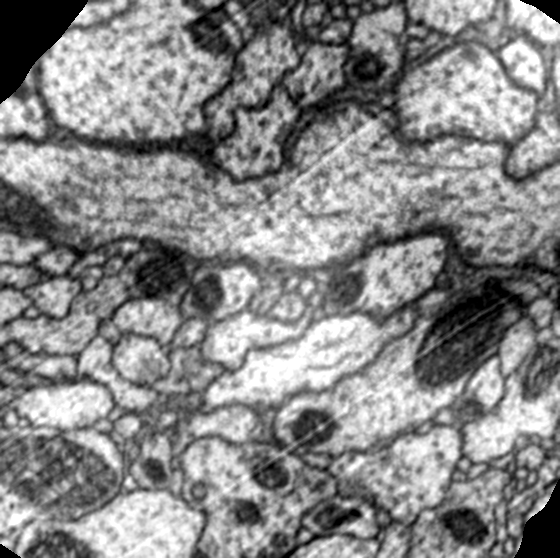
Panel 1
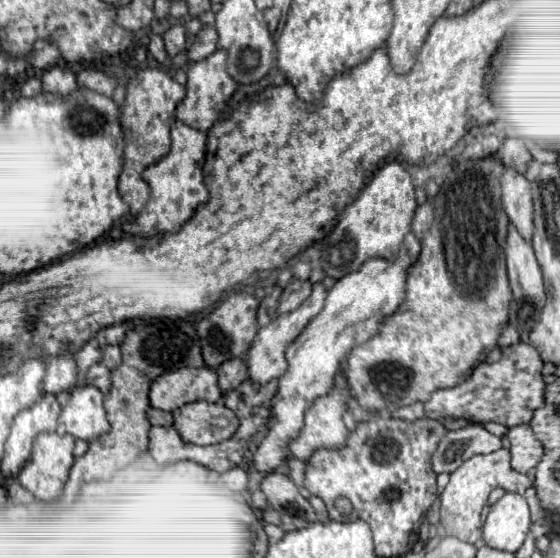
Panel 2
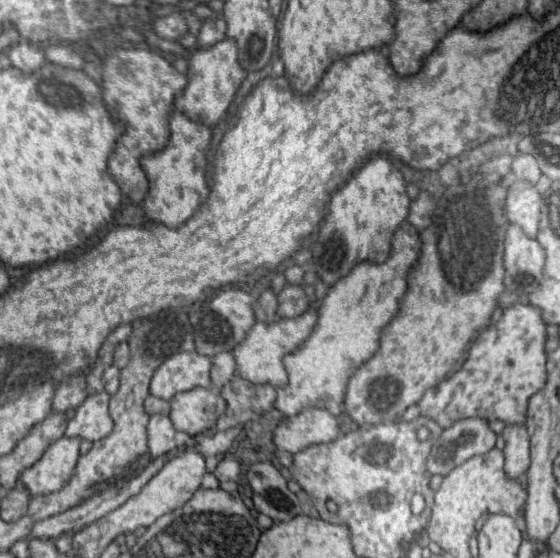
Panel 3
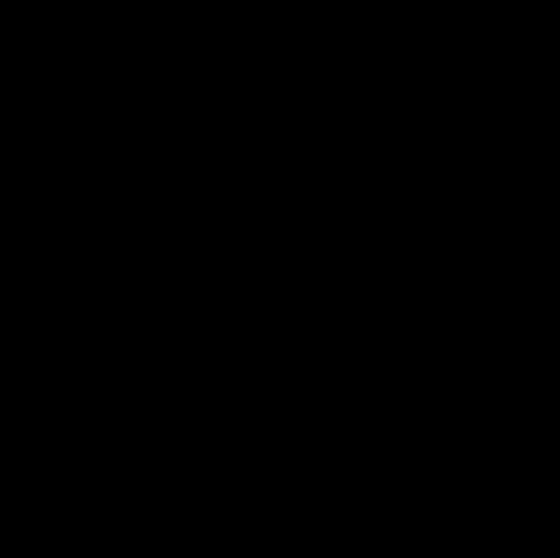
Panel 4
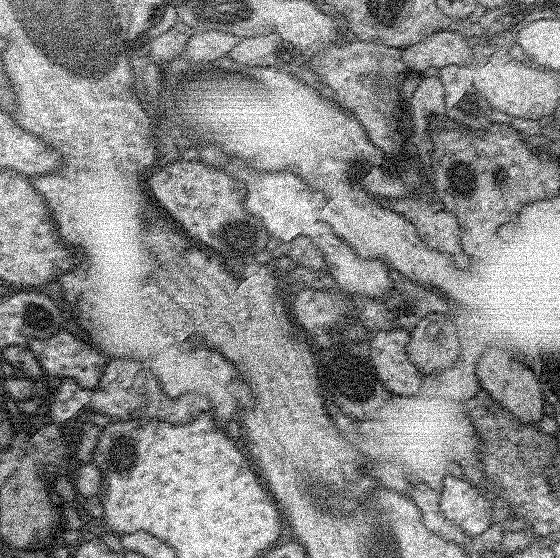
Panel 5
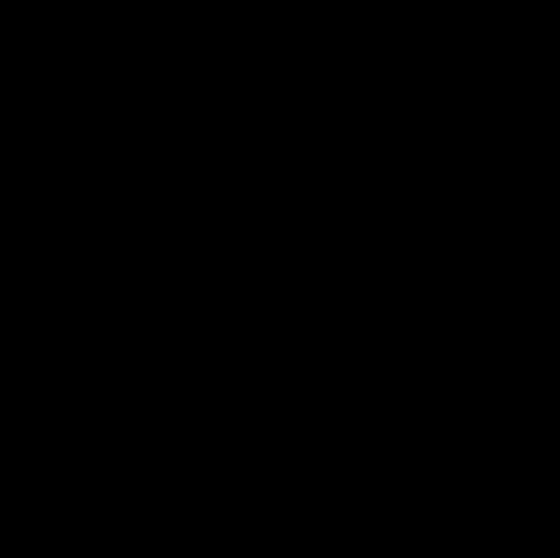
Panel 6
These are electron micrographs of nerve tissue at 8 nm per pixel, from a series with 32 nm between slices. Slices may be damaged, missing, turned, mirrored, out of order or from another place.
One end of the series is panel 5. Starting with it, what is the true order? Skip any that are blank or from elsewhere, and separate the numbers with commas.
5, 2, 1, 3

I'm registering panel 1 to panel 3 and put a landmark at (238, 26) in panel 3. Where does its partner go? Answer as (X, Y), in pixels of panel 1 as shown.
(361, 40)

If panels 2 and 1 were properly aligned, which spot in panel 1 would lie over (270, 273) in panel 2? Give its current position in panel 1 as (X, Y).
(286, 268)

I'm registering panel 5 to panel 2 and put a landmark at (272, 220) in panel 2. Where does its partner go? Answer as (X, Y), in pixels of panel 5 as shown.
(197, 301)

